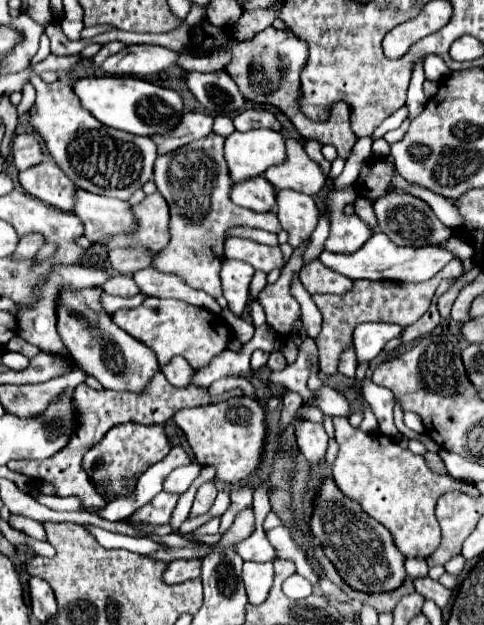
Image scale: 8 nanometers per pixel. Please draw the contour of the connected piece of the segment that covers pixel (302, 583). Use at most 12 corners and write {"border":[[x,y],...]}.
{"border":[[295,573],[283,583],[289,599],[305,599],[313,585]]}

